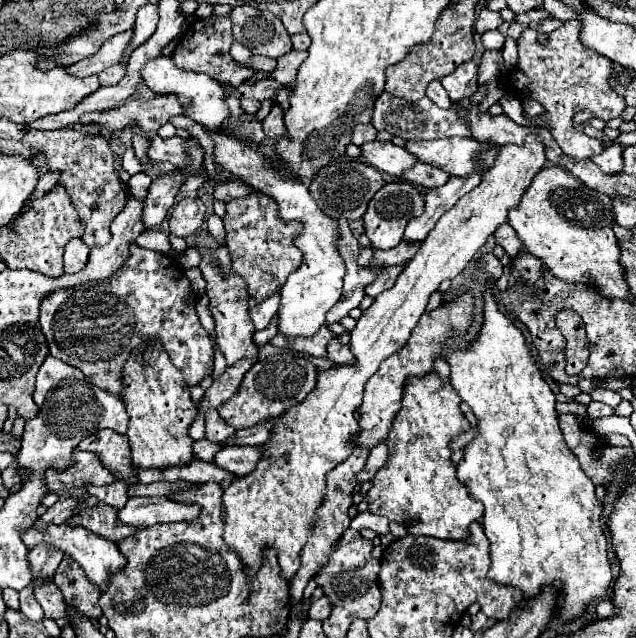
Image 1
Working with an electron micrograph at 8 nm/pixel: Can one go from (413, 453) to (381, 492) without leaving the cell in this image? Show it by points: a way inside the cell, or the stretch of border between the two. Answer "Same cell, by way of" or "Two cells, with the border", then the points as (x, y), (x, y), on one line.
Same cell, by way of (400, 481)

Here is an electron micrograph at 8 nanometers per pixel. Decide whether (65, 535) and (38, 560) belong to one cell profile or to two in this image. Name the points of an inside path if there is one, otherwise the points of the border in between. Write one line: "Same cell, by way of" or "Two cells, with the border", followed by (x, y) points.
Two cells, with the border (30, 549), (33, 549), (35, 548), (35, 546), (38, 545), (51, 545), (60, 548), (66, 555)

